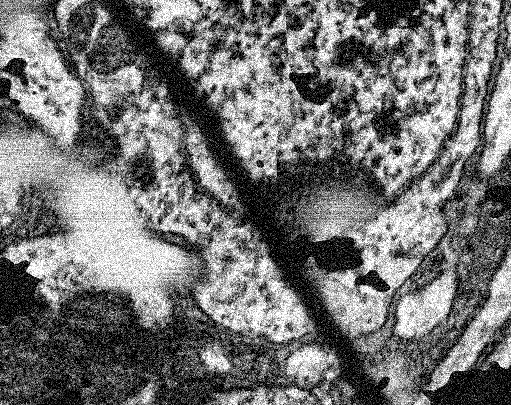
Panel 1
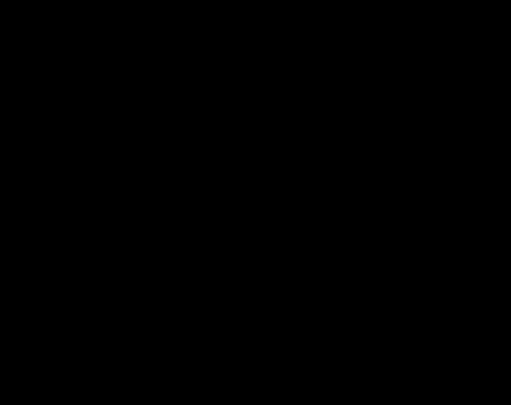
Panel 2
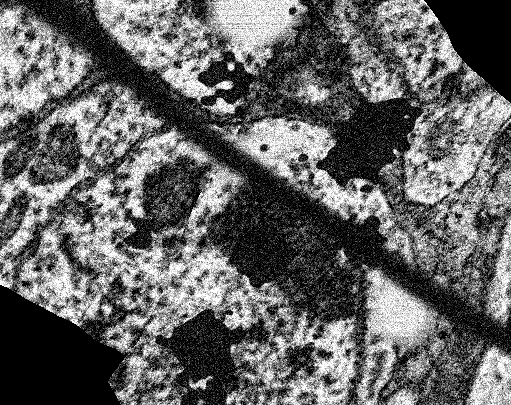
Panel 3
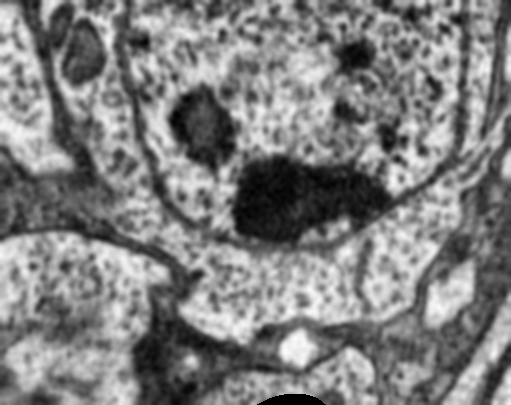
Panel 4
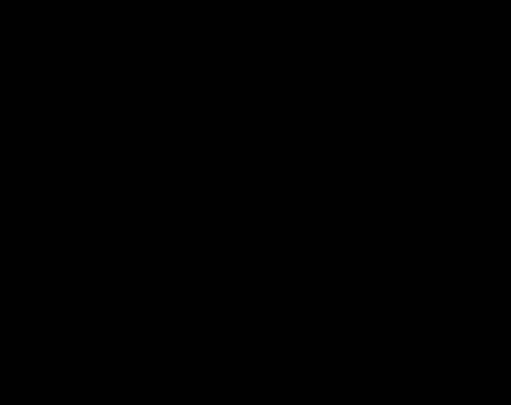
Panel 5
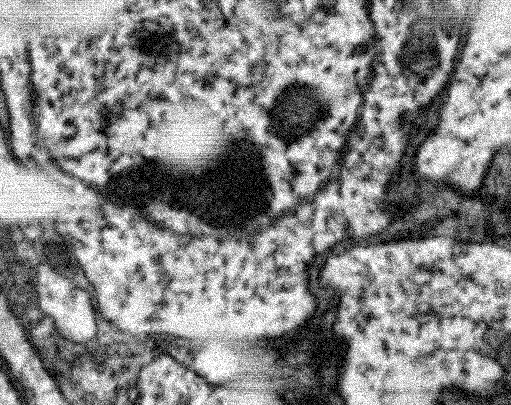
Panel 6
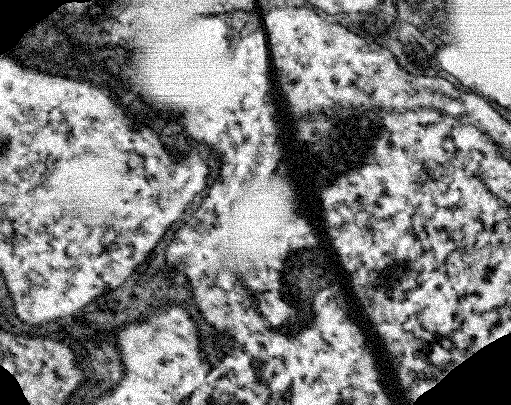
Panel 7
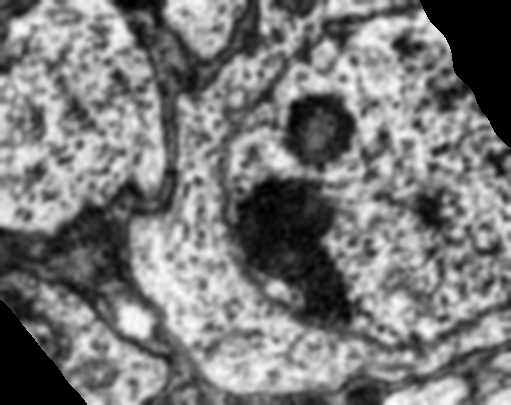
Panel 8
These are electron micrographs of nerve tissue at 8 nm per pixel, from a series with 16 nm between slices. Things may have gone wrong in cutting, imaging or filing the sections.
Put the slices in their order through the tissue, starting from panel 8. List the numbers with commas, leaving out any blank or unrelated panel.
8, 7, 6, 4, 3, 1

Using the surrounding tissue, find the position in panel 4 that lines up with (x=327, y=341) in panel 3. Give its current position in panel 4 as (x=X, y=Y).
(x=392, y=169)

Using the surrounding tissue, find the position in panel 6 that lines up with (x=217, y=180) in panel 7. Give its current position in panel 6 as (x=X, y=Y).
(x=316, y=253)

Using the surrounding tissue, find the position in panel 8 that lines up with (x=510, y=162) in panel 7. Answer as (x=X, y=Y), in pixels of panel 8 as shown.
(x=492, y=348)

